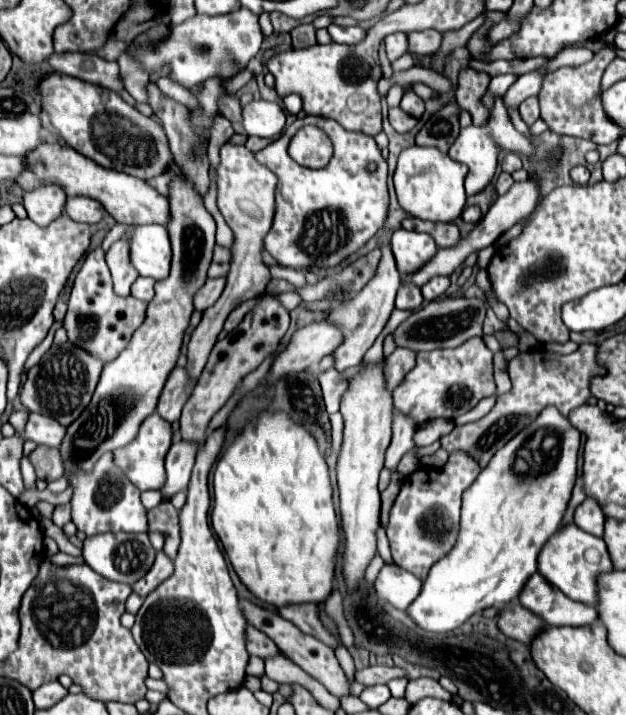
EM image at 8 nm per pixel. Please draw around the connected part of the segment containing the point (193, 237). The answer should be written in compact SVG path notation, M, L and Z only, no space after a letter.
M185 178L171 182L169 204L173 212L173 220L167 228L173 248L171 274L155 284L155 298L147 306L145 322L135 330L125 350L105 364L91 404L67 428L59 446L65 476L91 472L105 452L113 452L135 440L141 422L155 412L161 388L179 358L183 332L193 312L193 296L207 280L215 246L215 220L205 210L203 200L185 184Z

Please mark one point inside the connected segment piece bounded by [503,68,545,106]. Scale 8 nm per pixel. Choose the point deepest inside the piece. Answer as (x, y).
(529, 84)

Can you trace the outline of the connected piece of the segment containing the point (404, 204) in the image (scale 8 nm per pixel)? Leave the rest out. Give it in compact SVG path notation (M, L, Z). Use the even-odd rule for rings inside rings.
M411 146L399 154L397 170L393 176L395 192L401 208L415 218L431 222L453 222L461 216L465 206L465 180L467 168L461 162L449 158L433 146Z

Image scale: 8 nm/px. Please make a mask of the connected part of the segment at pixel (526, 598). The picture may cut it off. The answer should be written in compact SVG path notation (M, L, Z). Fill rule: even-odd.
M535 572L529 584L525 584L525 592L521 592L519 602L533 614L541 616L549 626L591 626L599 620L593 606L567 598L539 572Z

